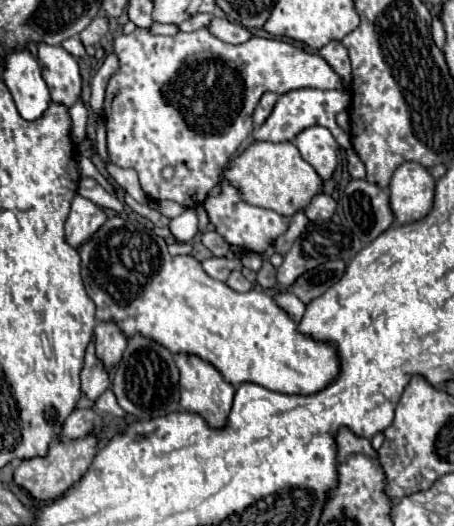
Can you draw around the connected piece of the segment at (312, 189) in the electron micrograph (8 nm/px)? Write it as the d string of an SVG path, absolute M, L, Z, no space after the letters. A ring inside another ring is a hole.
M251 143L241 155L229 161L229 169L223 175L241 191L241 197L257 207L273 209L283 217L291 217L309 207L309 201L323 191L323 179L301 157L293 143Z

